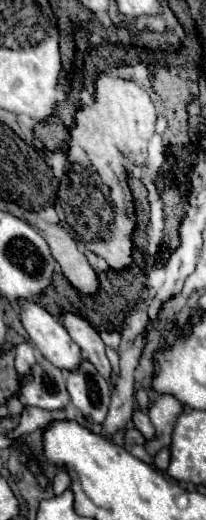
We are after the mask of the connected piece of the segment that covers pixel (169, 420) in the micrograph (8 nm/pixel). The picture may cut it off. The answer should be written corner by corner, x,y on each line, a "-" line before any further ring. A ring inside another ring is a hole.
170,394
160,396
150,408
148,408
148,416
150,422
156,430
156,438
150,438
144,442
144,450
154,456
156,452
160,452
164,446
170,444
170,436
172,436
172,428
176,422
176,416
184,410
184,406

